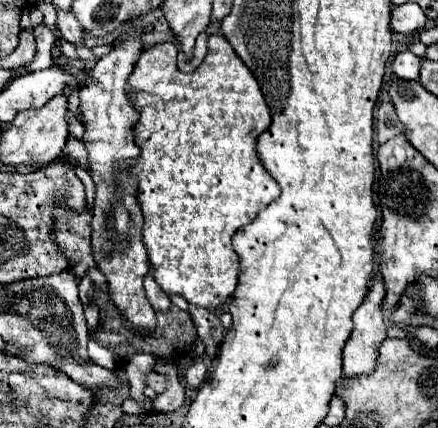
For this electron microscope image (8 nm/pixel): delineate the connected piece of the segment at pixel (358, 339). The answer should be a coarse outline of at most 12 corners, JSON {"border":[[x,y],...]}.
{"border":[[374,279],[352,315],[346,377],[370,373],[386,339],[384,283]]}

